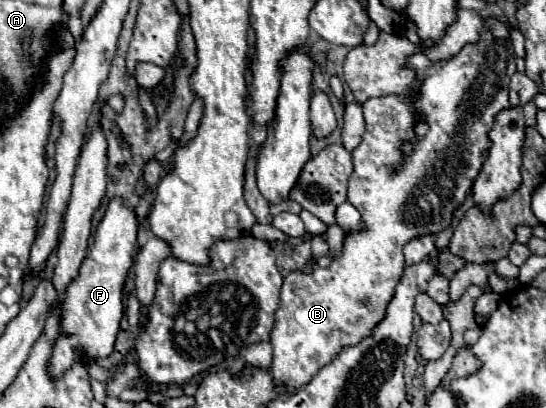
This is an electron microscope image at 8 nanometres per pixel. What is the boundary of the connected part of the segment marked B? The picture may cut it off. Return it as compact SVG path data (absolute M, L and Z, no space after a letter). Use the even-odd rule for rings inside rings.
M487 19L479 43L465 45L457 57L435 65L421 81L419 89L407 89L399 95L373 97L363 103L365 135L361 145L353 151L355 171L349 179L347 191L347 201L361 213L363 229L345 235L343 249L329 267L323 269L315 265L311 275L301 271L285 275L281 303L269 335L273 347L273 363L269 371L277 387L293 387L293 391L299 391L321 367L331 363L343 347L363 341L383 321L387 303L393 299L395 287L405 269L405 243L415 237L445 231L453 221L455 209L471 191L475 175L479 175L483 159L487 159L487 151L491 147L487 131L491 131L495 115L509 107L509 79L515 71L517 67L509 27L501 25L497 19ZM419 121L427 121L429 125L423 139L417 139L413 131ZM407 141L413 143L415 149L409 155L401 155L401 143Z

